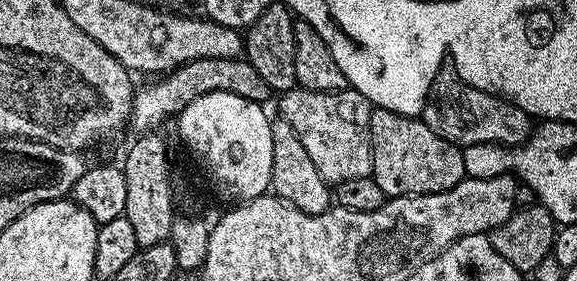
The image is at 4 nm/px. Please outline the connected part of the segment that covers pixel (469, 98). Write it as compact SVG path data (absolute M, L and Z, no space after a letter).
M449 77L449 82L437 81L428 92L428 99L424 102L422 121L436 134L441 134L447 142L455 142L457 146L477 146L483 142L494 142L508 146L519 145L531 131L532 122L530 115L522 108L518 108L508 99L498 94L488 94L473 86L466 86L459 78Z

